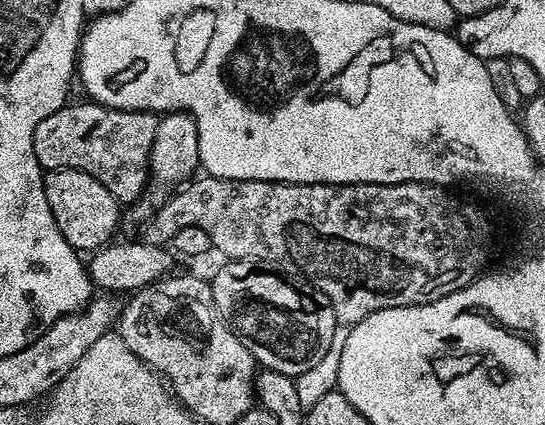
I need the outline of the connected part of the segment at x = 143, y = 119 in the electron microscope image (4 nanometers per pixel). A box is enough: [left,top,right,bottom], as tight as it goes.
[33,102,158,205]

